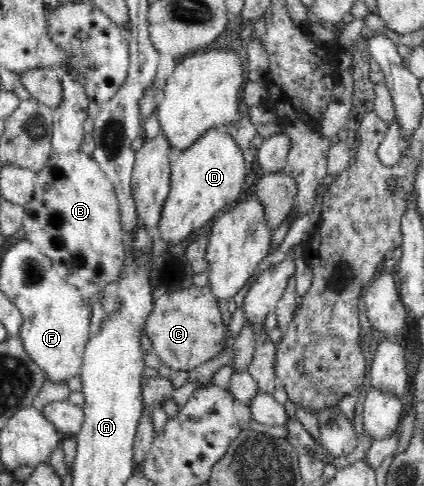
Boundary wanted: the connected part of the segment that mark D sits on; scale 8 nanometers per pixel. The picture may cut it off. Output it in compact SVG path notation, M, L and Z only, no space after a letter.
M224 128L209 129L181 154L178 154L176 160L171 160L169 178L171 182L169 194L164 201L162 216L156 227L162 241L166 241L167 244L180 244L180 242L188 240L188 235L192 232L199 233L202 227L208 224L220 210L224 210L228 204L233 206L237 203L236 200L242 194L242 186L244 186L244 178L246 178L246 161L238 143Z

